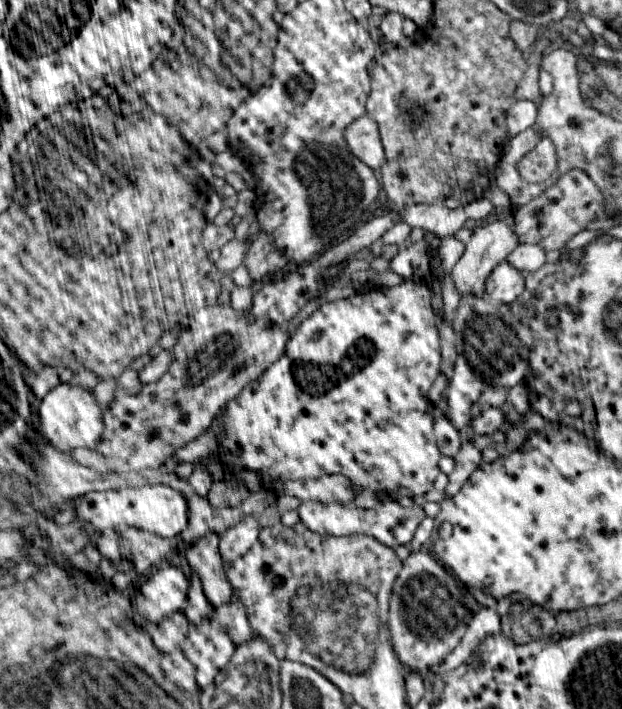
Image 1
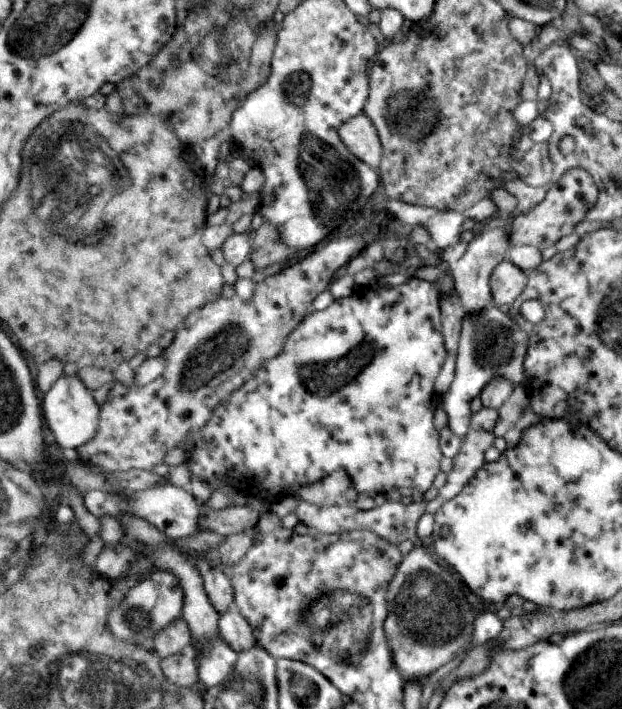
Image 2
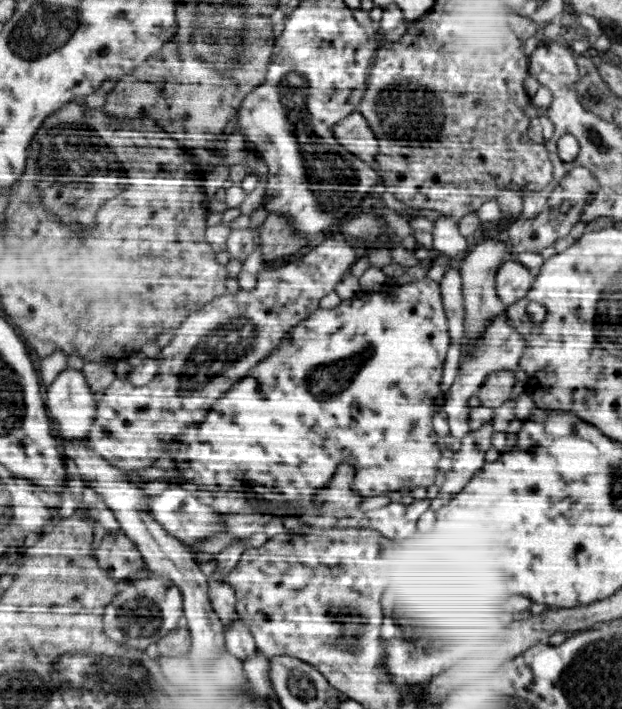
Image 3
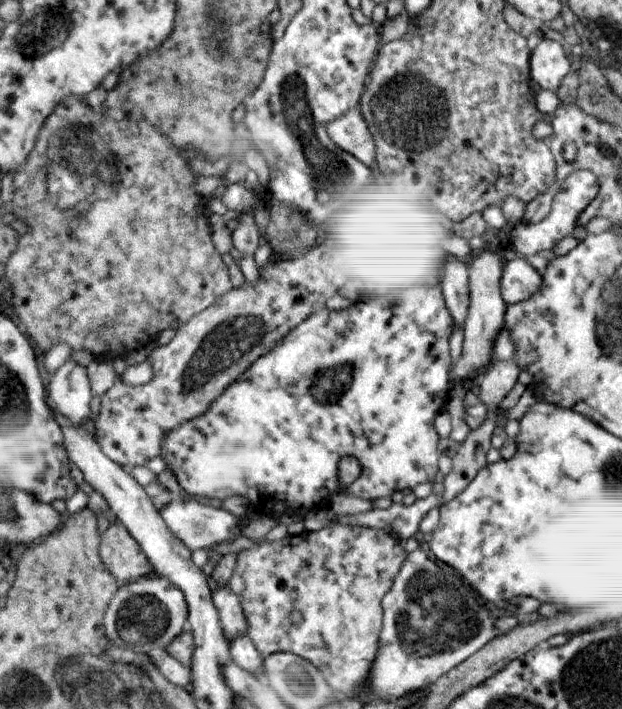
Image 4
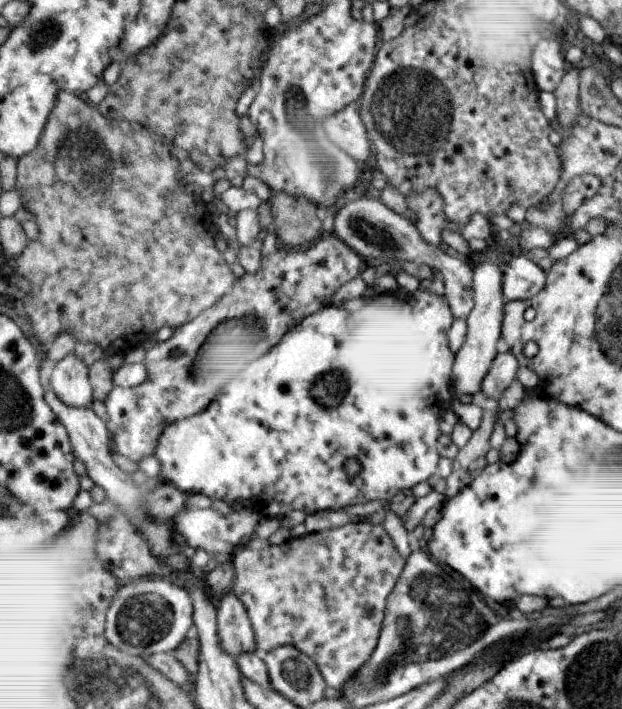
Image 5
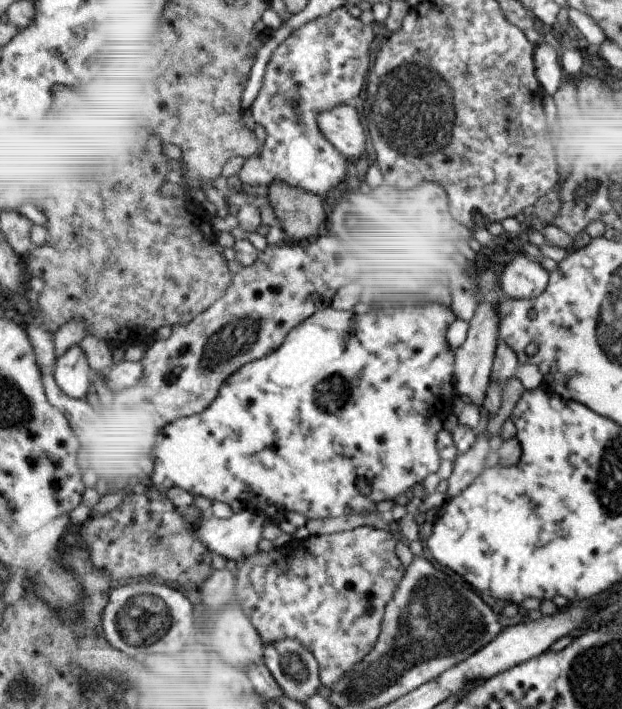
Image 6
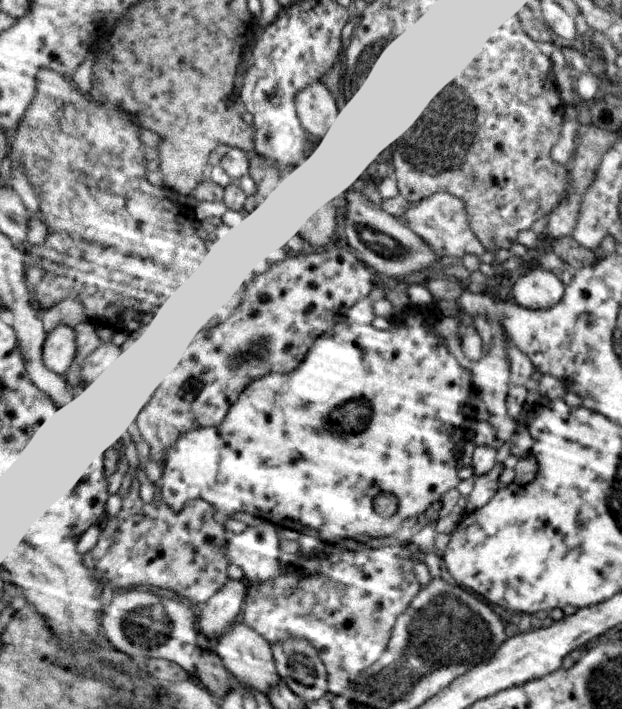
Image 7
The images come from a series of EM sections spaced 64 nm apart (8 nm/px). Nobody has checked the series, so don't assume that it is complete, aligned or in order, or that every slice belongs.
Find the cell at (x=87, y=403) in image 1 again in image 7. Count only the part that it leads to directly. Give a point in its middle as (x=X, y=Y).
(x=61, y=345)

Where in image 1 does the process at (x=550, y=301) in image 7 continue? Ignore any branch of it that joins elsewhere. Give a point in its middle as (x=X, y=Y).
(x=506, y=284)

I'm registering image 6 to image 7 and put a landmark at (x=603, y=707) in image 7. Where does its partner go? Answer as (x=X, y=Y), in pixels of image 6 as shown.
(x=590, y=696)

